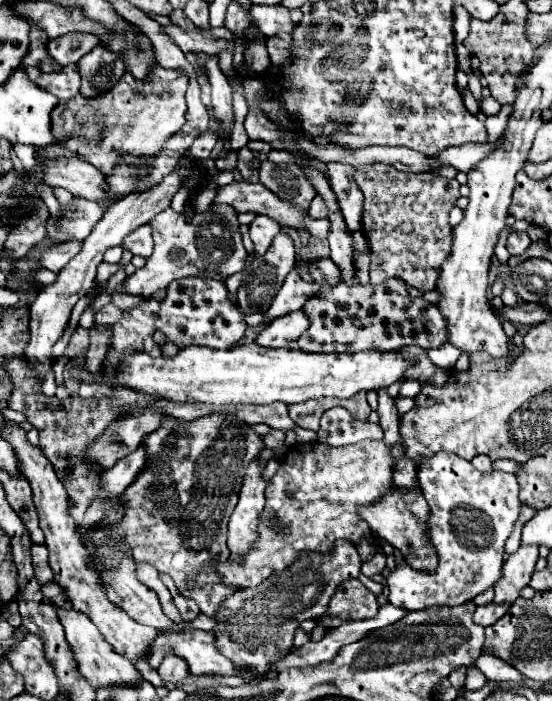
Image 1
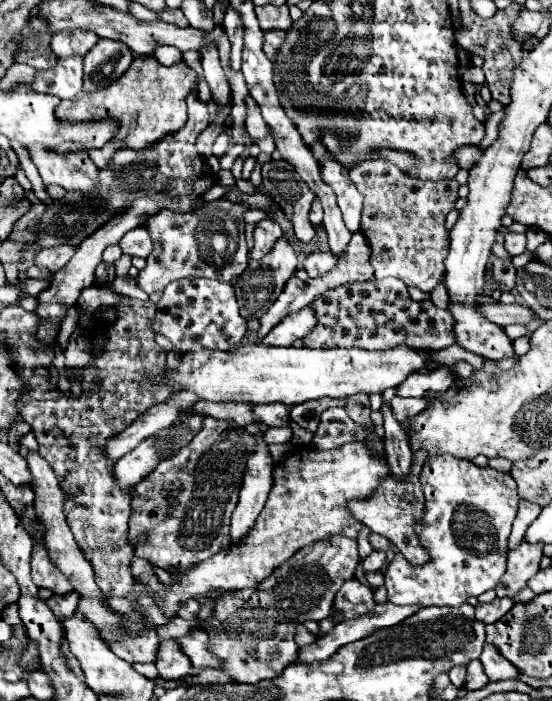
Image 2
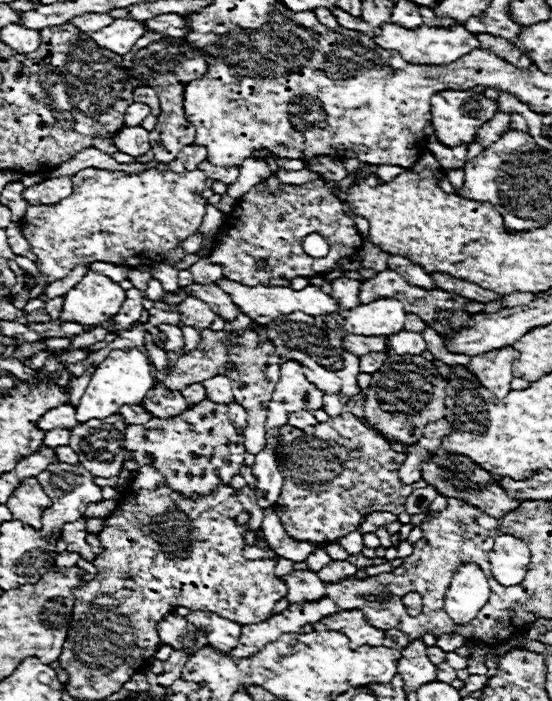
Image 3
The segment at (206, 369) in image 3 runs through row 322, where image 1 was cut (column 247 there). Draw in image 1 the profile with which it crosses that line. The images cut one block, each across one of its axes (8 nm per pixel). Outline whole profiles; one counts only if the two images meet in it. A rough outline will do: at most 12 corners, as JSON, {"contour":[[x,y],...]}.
{"contour":[[228,204],[150,222],[154,252],[124,280],[150,298],[184,276],[226,280],[248,252]]}

